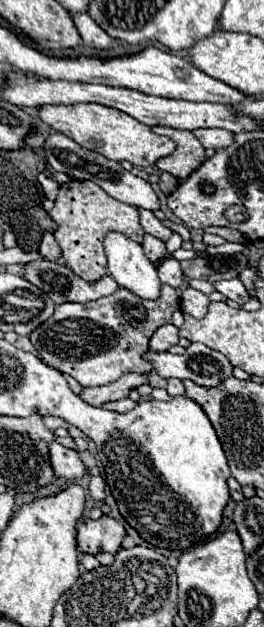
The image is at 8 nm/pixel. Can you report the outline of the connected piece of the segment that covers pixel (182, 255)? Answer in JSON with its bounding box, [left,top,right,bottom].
[155,248,195,266]

